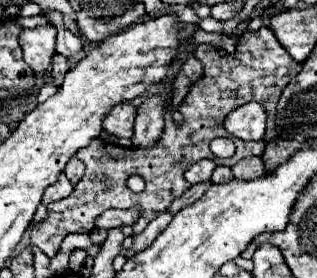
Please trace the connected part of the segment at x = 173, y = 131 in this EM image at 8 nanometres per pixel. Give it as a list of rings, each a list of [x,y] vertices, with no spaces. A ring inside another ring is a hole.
[[[261,26],[257,32],[243,32],[235,52],[227,58],[223,58],[217,50],[213,50],[213,46],[207,44],[197,46],[195,56],[203,64],[203,76],[189,86],[189,92],[179,106],[179,112],[183,114],[183,124],[177,126],[177,122],[171,118],[171,112],[167,110],[163,134],[151,148],[121,148],[117,144],[105,144],[99,138],[95,138],[93,144],[89,144],[87,148],[81,148],[77,152],[77,158],[85,162],[85,174],[75,184],[73,194],[69,198],[63,198],[61,202],[51,202],[47,206],[47,218],[43,222],[33,224],[31,230],[33,246],[37,246],[41,252],[53,258],[67,234],[91,232],[95,218],[107,208],[139,208],[139,220],[133,224],[133,230],[141,232],[159,212],[167,210],[169,204],[187,190],[187,180],[183,174],[191,164],[203,158],[211,158],[217,164],[235,166],[235,162],[239,162],[241,158],[263,154],[263,144],[277,136],[275,132],[277,100],[287,82],[293,76],[297,76],[301,64],[295,62],[285,52],[285,48],[281,48],[275,34],[267,26]],[[247,102],[259,102],[267,112],[267,132],[263,142],[239,140],[235,136],[229,136],[227,130],[223,128],[223,118],[233,108]],[[217,136],[225,136],[235,142],[237,152],[233,158],[217,160],[217,156],[209,150],[209,142]],[[131,174],[139,174],[141,178],[145,178],[147,186],[141,194],[133,194],[127,190],[125,180]]]

